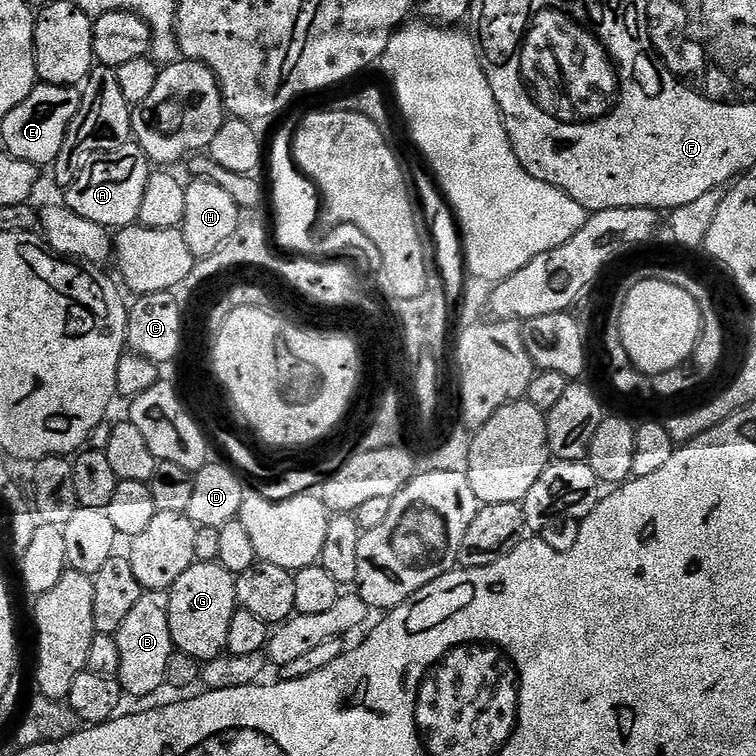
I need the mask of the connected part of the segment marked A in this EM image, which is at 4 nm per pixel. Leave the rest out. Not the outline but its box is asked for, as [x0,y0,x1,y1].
[66,142,150,230]

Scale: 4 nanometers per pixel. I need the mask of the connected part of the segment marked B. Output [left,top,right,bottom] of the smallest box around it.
[116,590,173,696]

